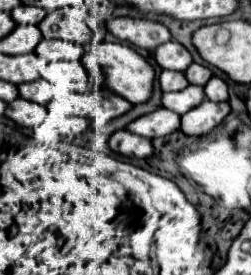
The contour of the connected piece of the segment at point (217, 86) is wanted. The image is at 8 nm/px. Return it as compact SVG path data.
M221 77L209 79L209 83L205 85L205 95L207 95L207 99L211 99L211 101L227 101L227 99L229 99L227 81L223 81Z

